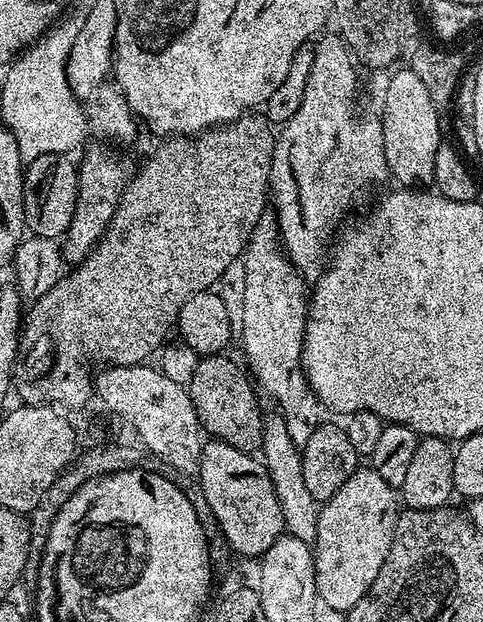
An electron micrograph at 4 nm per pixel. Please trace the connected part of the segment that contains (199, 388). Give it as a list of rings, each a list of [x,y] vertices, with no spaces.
[[[228,354],[201,355],[194,370],[194,378],[186,387],[200,420],[201,429],[211,439],[226,442],[243,452],[255,453],[263,442],[266,416],[265,413],[260,413],[260,408],[256,405],[258,392],[249,373],[241,368],[228,357]]]

